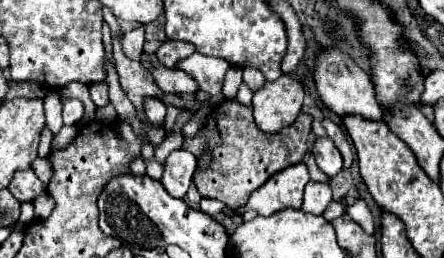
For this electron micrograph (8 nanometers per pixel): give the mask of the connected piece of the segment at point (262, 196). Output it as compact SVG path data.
M305 162L289 166L273 174L273 178L265 182L265 186L257 188L251 194L249 202L243 208L239 208L239 214L255 210L259 216L269 216L285 208L299 210L303 204L303 188L307 182L309 182L309 172L305 168Z

